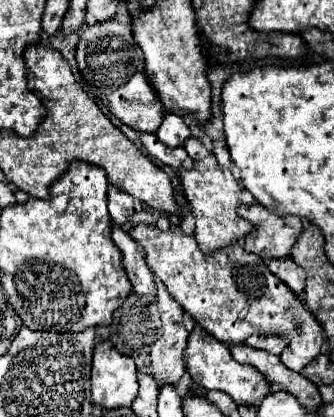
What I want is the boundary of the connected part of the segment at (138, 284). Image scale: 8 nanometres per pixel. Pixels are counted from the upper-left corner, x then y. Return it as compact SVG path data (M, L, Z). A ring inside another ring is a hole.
M112 227L112 239L122 251L122 265L128 275L128 281L132 283L132 291L144 299L152 301L156 297L156 287L154 287L154 275L148 269L142 249L132 241L130 233L126 227Z

